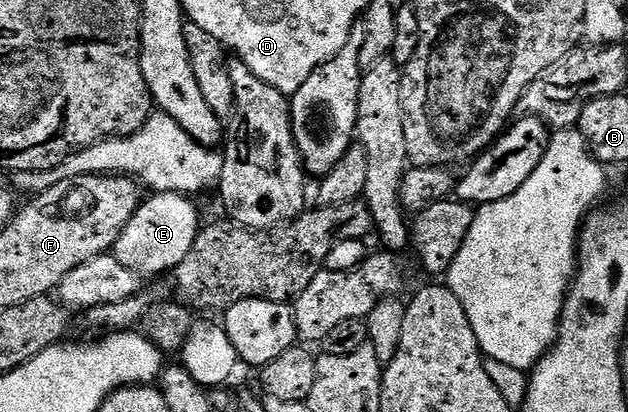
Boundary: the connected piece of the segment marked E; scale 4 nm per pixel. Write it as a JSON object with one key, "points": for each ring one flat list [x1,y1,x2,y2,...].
{"points":[[166,191,153,193,150,197,141,201,134,216,130,216,126,228,122,228,122,236,118,236,114,247,114,256,135,274,167,275,175,266,182,264,182,260,186,260,186,252,194,248,194,240,202,229,202,221,192,203,195,201,187,194]]}

